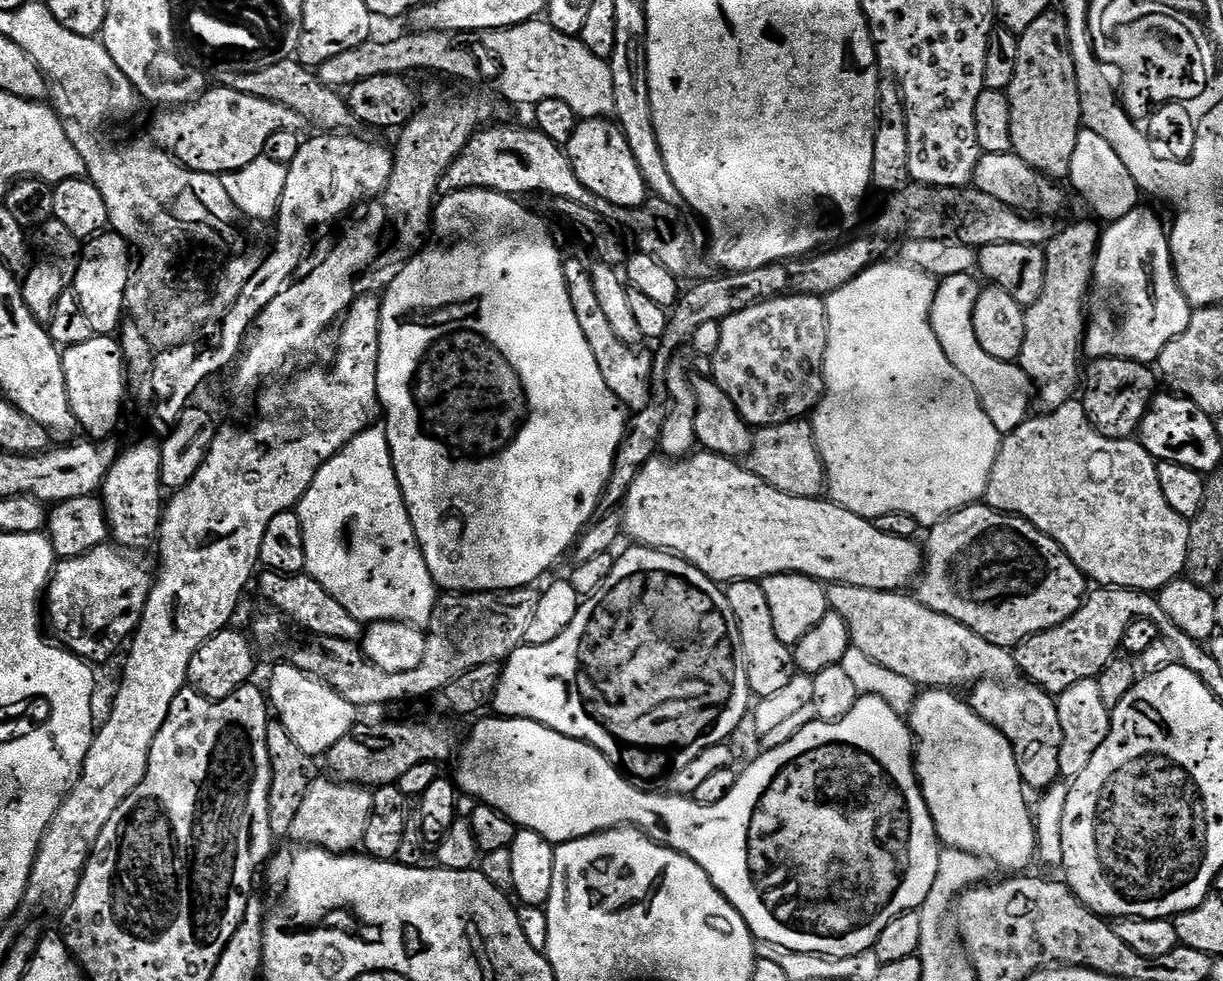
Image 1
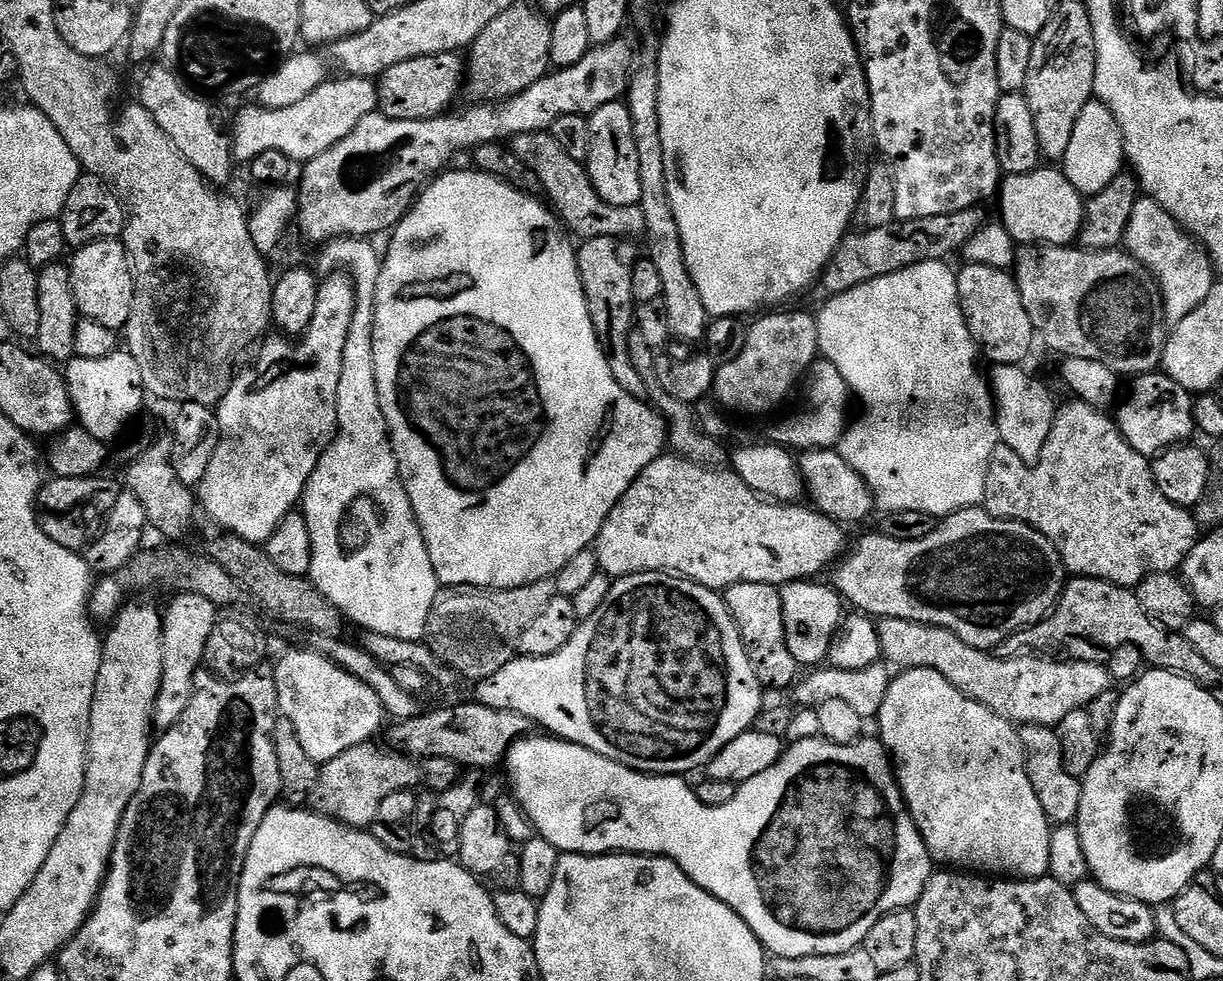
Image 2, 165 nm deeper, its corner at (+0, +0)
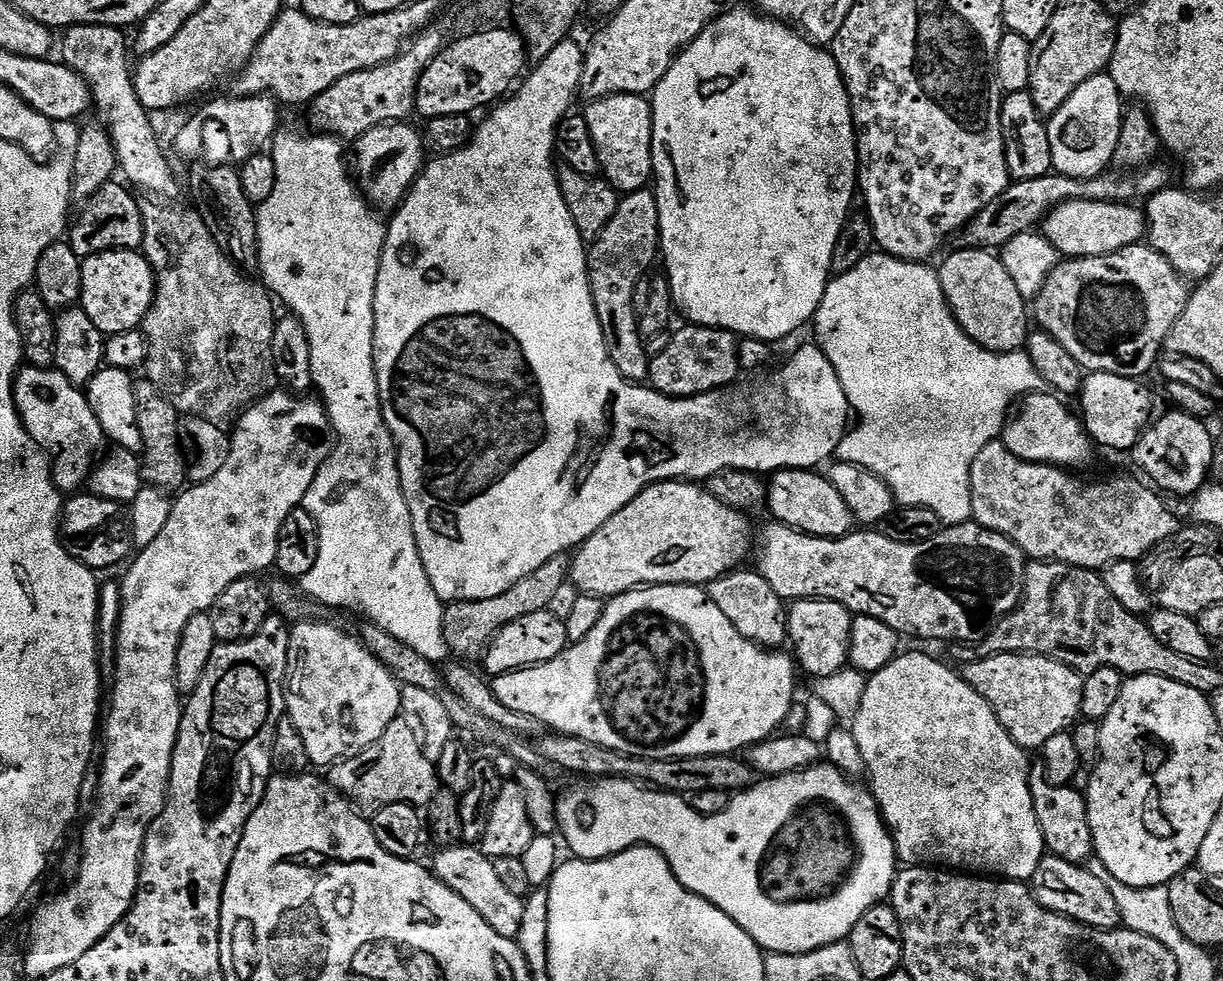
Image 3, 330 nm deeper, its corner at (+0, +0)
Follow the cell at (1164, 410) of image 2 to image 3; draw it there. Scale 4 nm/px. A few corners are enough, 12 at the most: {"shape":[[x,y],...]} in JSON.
{"shape":[[1091,373],[1078,397],[1085,433],[1127,453],[1154,416],[1139,379]]}

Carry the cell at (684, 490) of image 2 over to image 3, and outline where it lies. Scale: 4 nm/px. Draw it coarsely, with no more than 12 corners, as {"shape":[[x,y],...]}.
{"shape":[[696,482],[643,488],[570,560],[585,596],[707,586],[754,528]]}

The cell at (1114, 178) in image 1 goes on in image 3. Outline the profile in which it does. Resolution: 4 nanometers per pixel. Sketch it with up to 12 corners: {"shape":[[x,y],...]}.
{"shape":[[1110,74],[1082,82],[1048,121],[1052,167],[1109,171],[1125,101]]}

